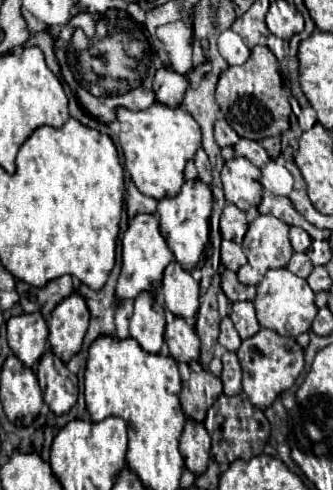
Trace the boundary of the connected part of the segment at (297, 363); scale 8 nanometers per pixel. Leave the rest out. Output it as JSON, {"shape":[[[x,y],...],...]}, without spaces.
{"shape":[[[261,329],[257,335],[245,339],[237,349],[237,355],[243,367],[243,391],[249,401],[263,411],[271,407],[271,403],[295,383],[305,367],[303,349],[299,347],[299,343],[293,337],[283,337],[269,329]]]}

